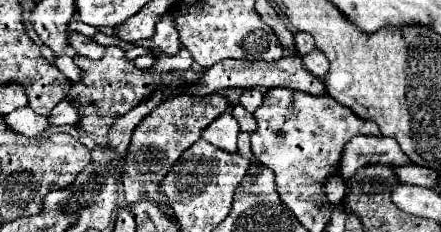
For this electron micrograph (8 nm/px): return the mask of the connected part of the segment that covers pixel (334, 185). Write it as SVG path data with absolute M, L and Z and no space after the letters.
M338 176L338 178L334 178L332 182L326 184L326 192L332 194L332 204L338 204L344 198L344 194L346 194L346 184Z

